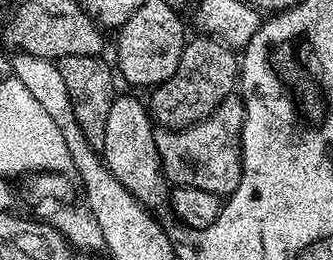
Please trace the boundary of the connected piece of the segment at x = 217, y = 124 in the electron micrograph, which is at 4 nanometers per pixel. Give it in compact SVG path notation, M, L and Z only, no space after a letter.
M232 95L225 98L205 120L188 129L160 128L155 141L166 180L175 187L191 185L206 193L230 195L243 174L243 146L239 143L239 136L246 114L242 96Z

